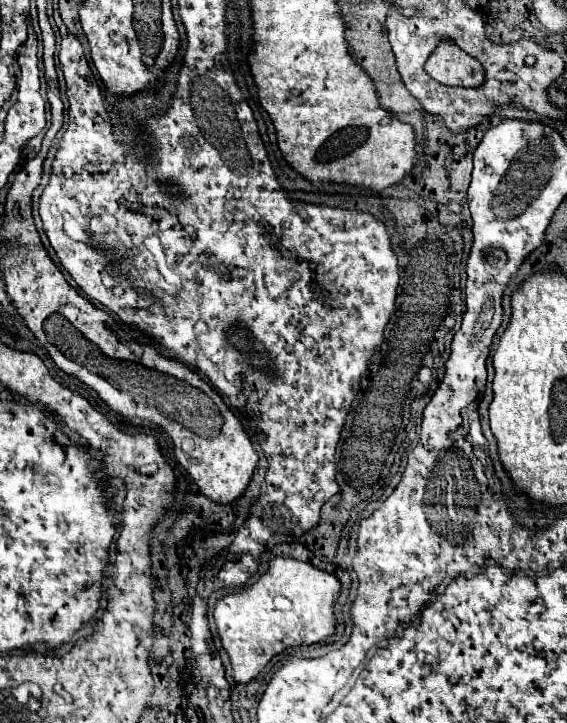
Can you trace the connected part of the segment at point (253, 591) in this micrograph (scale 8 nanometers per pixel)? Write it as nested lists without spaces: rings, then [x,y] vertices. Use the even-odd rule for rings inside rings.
[[[293,558],[269,560],[267,572],[251,586],[221,596],[213,618],[223,648],[227,650],[237,684],[251,682],[263,666],[289,646],[308,646],[325,640],[335,632],[333,600],[339,594],[337,576]]]

